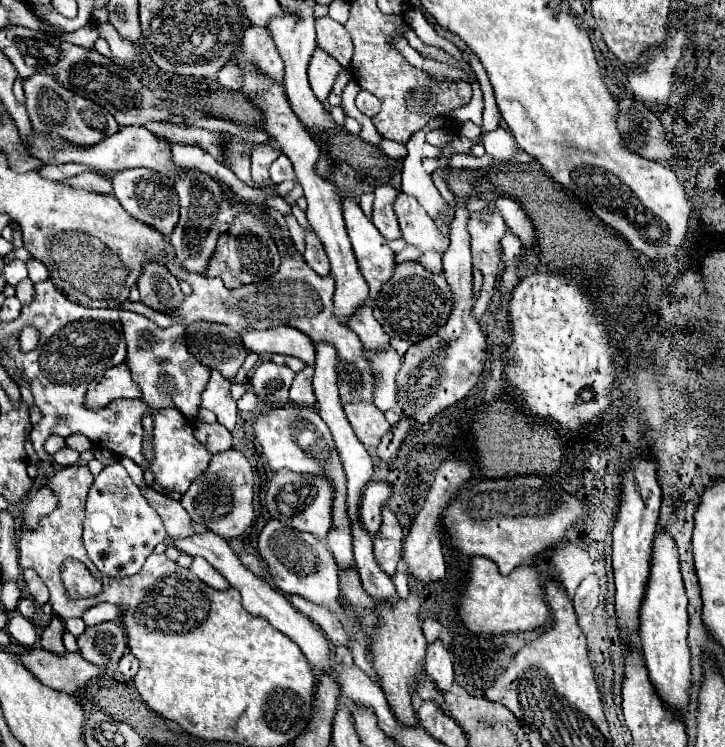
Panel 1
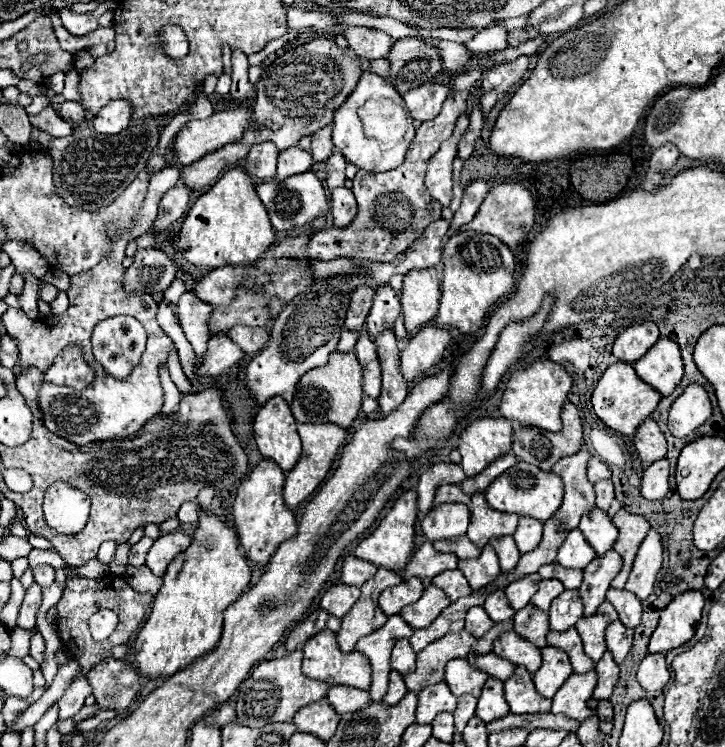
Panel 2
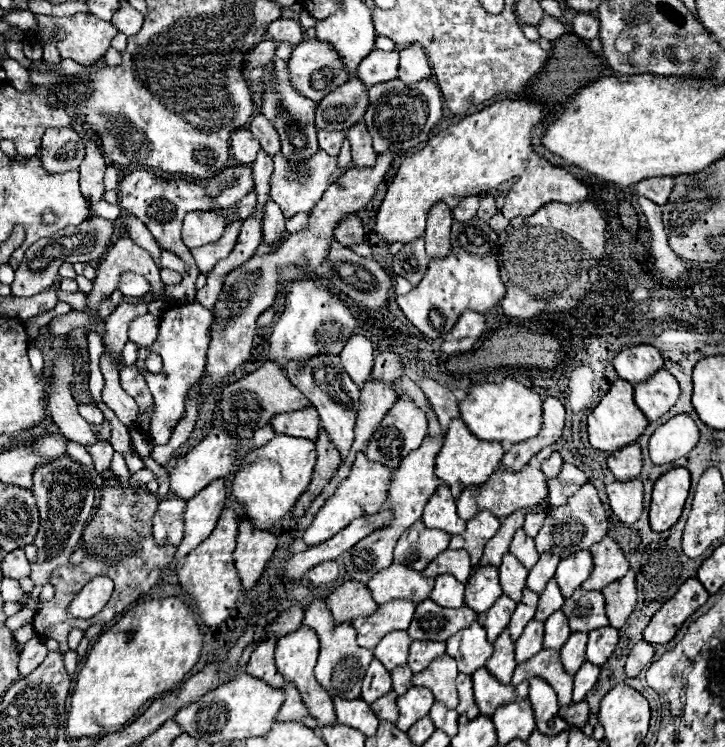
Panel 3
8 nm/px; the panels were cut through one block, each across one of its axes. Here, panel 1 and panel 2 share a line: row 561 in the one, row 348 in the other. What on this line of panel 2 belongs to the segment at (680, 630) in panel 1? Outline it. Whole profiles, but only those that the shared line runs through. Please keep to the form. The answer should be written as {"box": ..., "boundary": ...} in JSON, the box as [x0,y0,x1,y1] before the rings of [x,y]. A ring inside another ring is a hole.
{"box":[632,338,684,396],"boundary":[[[660,338],[660,342],[656,342],[656,346],[648,354],[644,354],[640,362],[634,362],[632,366],[636,374],[646,384],[656,388],[662,396],[672,394],[684,376],[680,348],[676,342],[668,338]]]}

